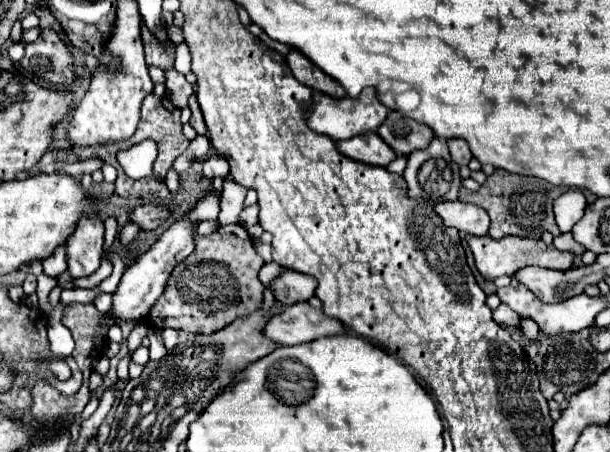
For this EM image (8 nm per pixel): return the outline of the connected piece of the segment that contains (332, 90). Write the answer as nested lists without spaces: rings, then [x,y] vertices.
[[[290,50],[290,54],[286,56],[286,62],[294,74],[294,78],[302,84],[306,84],[308,88],[312,90],[318,90],[318,92],[324,92],[328,96],[334,96],[334,98],[344,98],[346,96],[346,90],[342,88],[340,82],[332,80],[326,72],[322,72],[318,66],[312,64],[312,60],[308,60],[302,52],[298,50]]]

